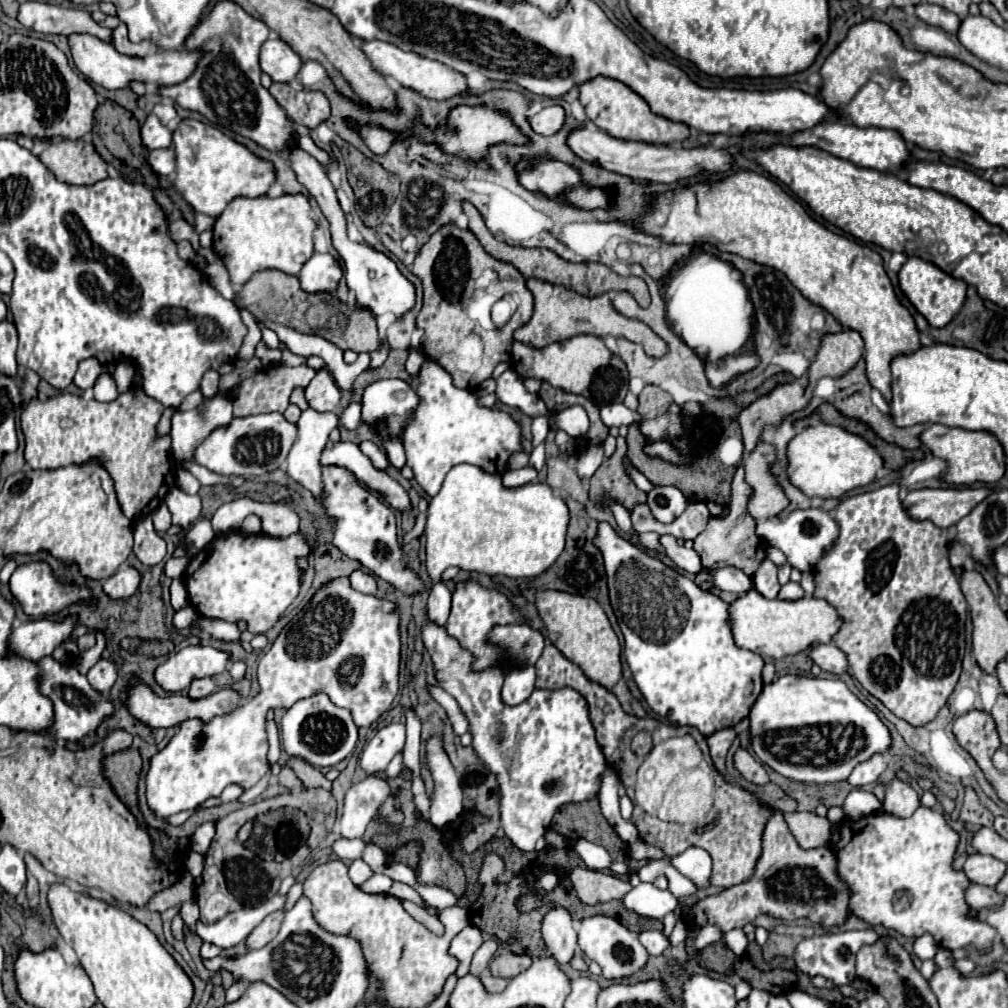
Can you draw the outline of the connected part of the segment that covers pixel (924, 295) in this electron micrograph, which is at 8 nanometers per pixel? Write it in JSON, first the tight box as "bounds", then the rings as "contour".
{"bounds":[899,258,967,328],"contour":[[[909,258],[907,264],[899,270],[899,286],[905,292],[905,296],[911,300],[911,304],[927,318],[927,322],[933,328],[943,328],[951,322],[951,318],[961,310],[967,294],[967,284],[959,278],[949,276],[941,268],[937,268],[933,262],[927,262],[923,258]]]}

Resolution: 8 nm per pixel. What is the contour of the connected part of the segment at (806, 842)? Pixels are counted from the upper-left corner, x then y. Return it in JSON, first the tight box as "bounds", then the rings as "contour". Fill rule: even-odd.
{"bounds":[783,812,829,848],"contour":[[[793,812],[793,814],[783,814],[791,834],[799,842],[801,848],[819,848],[827,844],[829,838],[829,820],[819,818],[817,814],[811,812]]]}

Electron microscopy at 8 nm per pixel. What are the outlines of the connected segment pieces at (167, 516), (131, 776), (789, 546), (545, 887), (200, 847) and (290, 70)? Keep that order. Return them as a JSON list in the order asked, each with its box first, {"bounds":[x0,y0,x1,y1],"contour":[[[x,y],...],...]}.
[{"bounds":[151,504,171,532],"contour":[[[161,504],[161,506],[151,514],[151,518],[153,518],[153,526],[155,526],[157,532],[167,532],[167,530],[171,528],[171,512],[169,512],[169,508],[167,508],[165,504]]]},{"bounds":[103,748,141,808],"contour":[[[127,748],[103,758],[103,774],[111,782],[117,798],[129,806],[137,808],[137,778],[141,772],[141,756],[137,748]]]},{"bounds":[755,508,839,572],"contour":[[[821,508],[793,510],[785,520],[779,520],[779,522],[763,520],[763,522],[757,522],[755,526],[755,534],[759,534],[771,546],[777,546],[787,556],[787,562],[801,572],[809,572],[819,562],[823,552],[833,546],[837,532],[839,532],[839,526],[831,518],[831,514]]]},{"bounds":[539,870,559,892],"contour":[[[547,870],[547,872],[543,872],[543,874],[539,876],[539,888],[541,888],[543,892],[551,892],[557,884],[559,884],[559,874],[553,872],[553,870]]]},{"bounds":[192,823,215,855],"contour":[[[203,823],[192,836],[192,850],[205,855],[215,835],[215,823]]]},{"bounds":[261,40,299,82],"contour":[[[267,40],[261,46],[261,70],[267,72],[273,82],[291,82],[299,68],[299,54],[295,54],[293,48],[283,40]]]}]

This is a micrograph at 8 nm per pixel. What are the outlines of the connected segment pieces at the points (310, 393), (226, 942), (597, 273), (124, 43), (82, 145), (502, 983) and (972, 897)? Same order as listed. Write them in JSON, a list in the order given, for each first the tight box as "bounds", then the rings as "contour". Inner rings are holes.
[{"bounds":[305,370,341,412],"contour":[[[321,370],[315,374],[315,378],[311,380],[311,384],[305,390],[305,396],[307,396],[311,408],[315,408],[319,412],[333,412],[341,400],[339,388],[327,370]]]},{"bounds":[195,896,285,948],"contour":[[[273,896],[267,902],[255,906],[255,908],[245,908],[239,912],[231,912],[227,914],[223,920],[215,922],[215,924],[203,924],[197,922],[195,924],[195,932],[201,936],[201,940],[217,944],[219,948],[231,948],[237,946],[241,940],[245,940],[253,928],[271,912],[281,910],[285,904],[285,896]]]},{"bounds":[463,202,651,308],"contour":[[[463,202],[463,212],[467,214],[469,218],[469,230],[477,236],[477,240],[481,242],[481,246],[485,248],[487,254],[491,254],[493,258],[501,260],[501,262],[507,262],[507,264],[513,264],[525,278],[539,278],[539,280],[545,280],[545,282],[551,282],[551,284],[563,284],[565,288],[571,288],[583,296],[599,296],[603,292],[609,292],[609,290],[627,290],[635,296],[635,300],[639,302],[639,306],[647,308],[651,304],[651,296],[649,296],[649,290],[647,290],[647,284],[629,274],[629,276],[619,276],[615,272],[611,272],[605,264],[597,264],[597,262],[583,262],[583,264],[573,264],[573,262],[567,262],[563,260],[561,256],[557,256],[555,252],[547,250],[547,248],[523,248],[523,246],[509,246],[505,242],[499,242],[485,226],[481,214],[477,212],[477,208],[471,204],[471,202]]]},{"bounds":[111,24,153,56],"contour":[[[119,24],[117,28],[113,28],[113,32],[111,32],[111,44],[115,46],[117,52],[127,54],[127,56],[145,56],[149,50],[153,50],[153,46],[149,42],[133,44],[127,38],[127,26],[123,26],[123,24]]]},{"bounds":[39,140,107,184],"contour":[[[61,140],[49,144],[39,160],[65,184],[93,184],[107,178],[105,160],[95,152],[91,142],[83,140]]]},{"bounds":[481,976,507,992],"contour":[[[481,976],[481,982],[485,986],[487,992],[503,992],[505,986],[507,986],[507,980],[505,978],[495,978],[495,976]]]},{"bounds":[965,884,1003,908],"contour":[[[969,884],[965,890],[965,900],[971,908],[991,908],[1001,904],[1003,896],[997,894],[993,888],[989,886],[981,886],[981,884]]]}]

